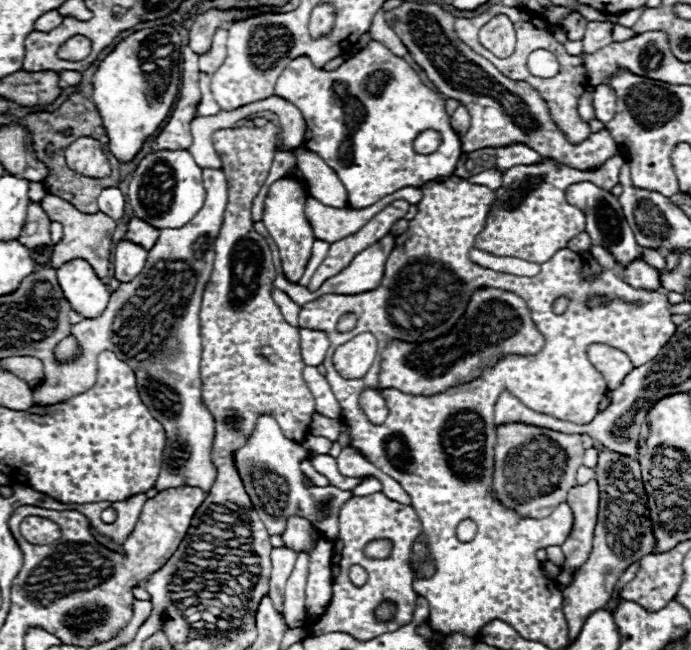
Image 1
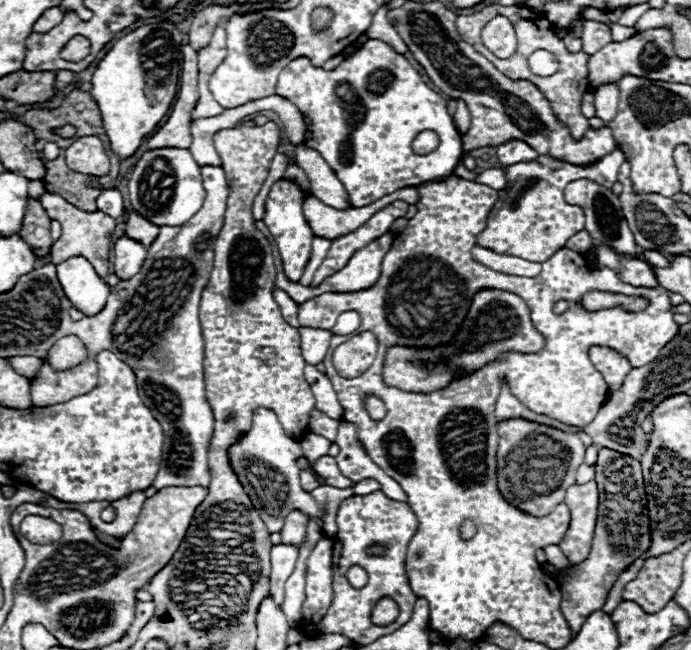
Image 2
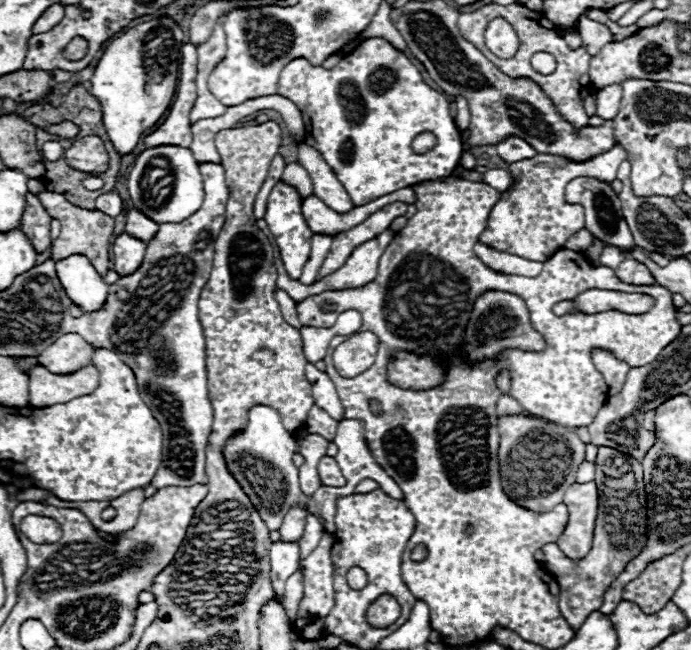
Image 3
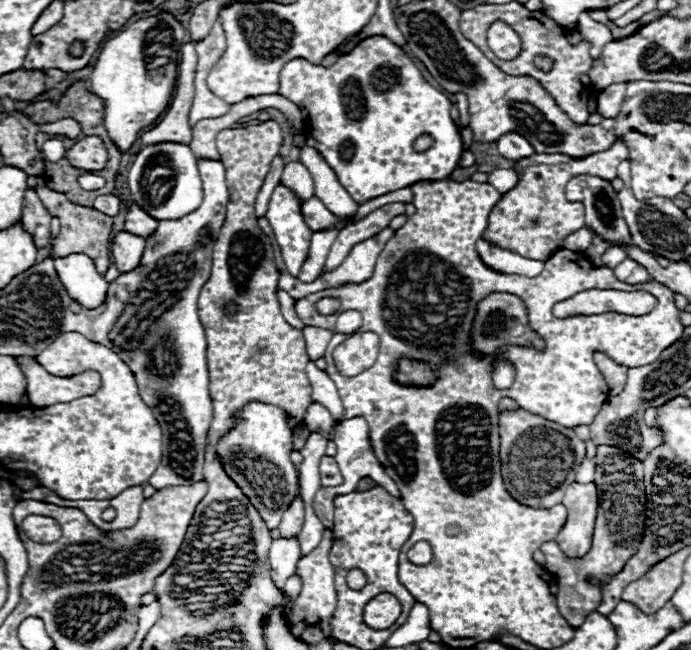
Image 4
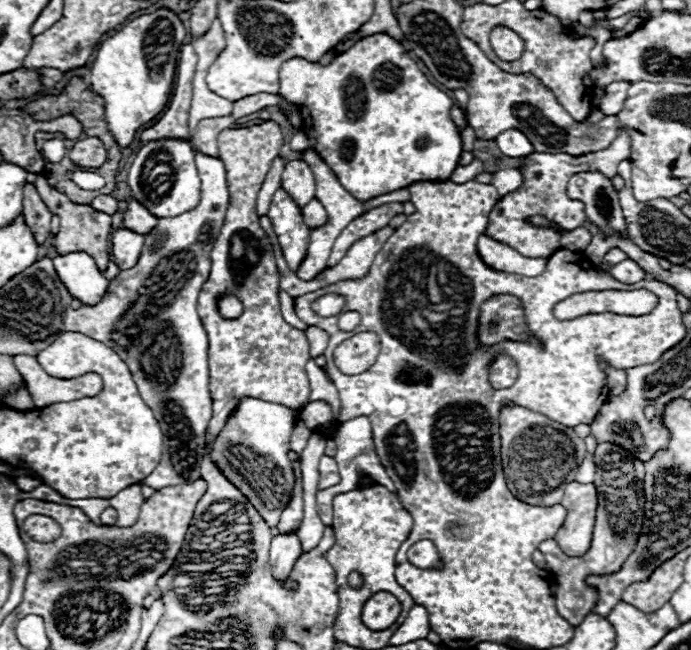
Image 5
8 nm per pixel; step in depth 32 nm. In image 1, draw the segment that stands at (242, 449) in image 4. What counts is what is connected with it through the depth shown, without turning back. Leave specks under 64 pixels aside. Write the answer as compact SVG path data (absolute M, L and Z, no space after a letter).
M260 416L256 430L248 444L238 450L238 472L244 480L244 488L250 494L252 506L258 512L260 520L264 522L270 536L284 534L286 530L286 518L290 516L302 516L308 522L314 522L320 536L324 540L336 542L338 540L338 512L342 510L342 504L354 496L366 496L382 490L381 483L375 478L365 478L352 492L340 490L340 488L318 488L318 486L306 486L304 474L300 470L302 460L306 460L306 450L288 440L282 430L278 428L276 420L272 416Z

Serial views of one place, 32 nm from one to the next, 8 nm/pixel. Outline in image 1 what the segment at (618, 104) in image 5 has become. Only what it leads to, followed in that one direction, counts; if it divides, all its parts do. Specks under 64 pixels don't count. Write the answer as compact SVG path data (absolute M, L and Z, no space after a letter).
M604 84L594 88L594 98L592 98L592 106L594 106L594 118L600 122L610 122L616 114L616 96L610 88L606 88Z

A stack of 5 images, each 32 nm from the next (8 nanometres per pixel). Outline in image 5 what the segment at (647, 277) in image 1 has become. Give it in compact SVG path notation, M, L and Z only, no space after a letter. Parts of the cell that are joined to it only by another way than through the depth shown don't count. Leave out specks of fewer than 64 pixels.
M626 258L620 264L612 266L610 272L612 272L612 276L616 280L622 280L624 284L636 284L636 282L640 282L640 280L646 278L644 268L640 268L638 264L634 264L634 260L630 260L630 258Z

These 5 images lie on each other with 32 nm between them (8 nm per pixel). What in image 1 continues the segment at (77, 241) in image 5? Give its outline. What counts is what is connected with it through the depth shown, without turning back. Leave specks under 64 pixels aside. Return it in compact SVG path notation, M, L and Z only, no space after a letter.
M46 194L40 206L50 216L52 222L60 222L64 228L62 240L54 246L54 256L52 256L54 268L60 268L62 264L74 258L82 258L94 268L98 278L106 278L110 274L110 248L112 248L112 234L116 230L116 220L112 220L106 214L82 214L70 202L54 194Z

